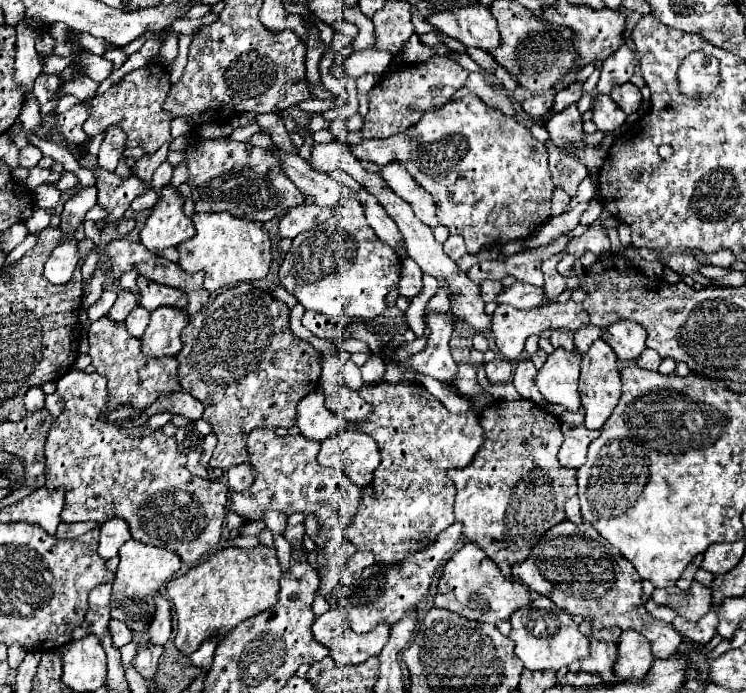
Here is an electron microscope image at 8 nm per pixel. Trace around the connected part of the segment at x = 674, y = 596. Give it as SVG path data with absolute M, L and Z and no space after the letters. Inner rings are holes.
M694 581L688 591L682 591L678 587L656 589L652 593L652 599L658 605L666 605L666 607L674 609L680 617L684 617L688 621L698 621L712 609L710 587L706 587L698 581Z

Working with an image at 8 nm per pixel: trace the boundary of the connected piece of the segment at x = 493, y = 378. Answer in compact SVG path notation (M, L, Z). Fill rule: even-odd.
M494 359L486 363L486 377L490 383L506 383L512 377L512 365L504 359Z

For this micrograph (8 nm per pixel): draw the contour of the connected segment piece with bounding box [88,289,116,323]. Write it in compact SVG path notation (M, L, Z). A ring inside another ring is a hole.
M106 289L106 291L102 293L102 297L88 309L88 323L94 323L94 321L98 321L100 317L108 315L110 307L114 305L114 301L116 301L116 293L110 291L110 289Z

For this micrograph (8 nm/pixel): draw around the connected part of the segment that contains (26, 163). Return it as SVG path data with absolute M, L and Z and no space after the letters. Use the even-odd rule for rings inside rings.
M26 145L26 147L20 151L20 165L22 165L22 167L32 169L32 167L38 165L40 159L42 159L42 153L40 153L40 149L38 149L36 145Z

